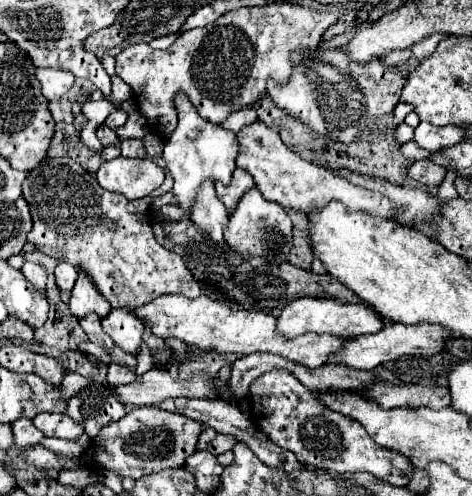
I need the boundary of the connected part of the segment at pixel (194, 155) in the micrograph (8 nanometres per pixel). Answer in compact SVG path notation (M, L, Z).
M177 92L175 108L177 108L179 124L165 142L163 158L167 162L167 170L171 172L171 176L175 180L171 192L179 200L179 206L185 212L189 212L191 204L195 200L197 188L201 186L203 180L213 180L213 182L219 180L223 184L231 182L231 174L235 170L235 156L239 154L239 144L237 144L235 132L227 132L221 124L211 124L211 122L203 120L183 92Z

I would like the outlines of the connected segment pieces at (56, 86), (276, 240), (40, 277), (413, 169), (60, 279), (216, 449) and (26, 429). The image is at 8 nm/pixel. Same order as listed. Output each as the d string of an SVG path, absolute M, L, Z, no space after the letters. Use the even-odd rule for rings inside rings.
M37 68L37 80L41 82L43 96L47 100L55 100L55 98L61 98L63 94L69 92L75 76L71 76L71 72L67 72L67 70Z
M257 188L245 192L237 208L229 214L229 224L225 228L225 242L235 248L241 256L259 256L263 260L281 264L289 260L291 250L291 218L283 206L269 202Z
M25 262L23 268L21 268L23 276L39 290L39 292L45 292L45 282L47 282L47 272L41 264L33 264L33 262Z
M419 160L409 166L409 176L425 186L439 186L445 178L445 168L433 160Z
M59 262L55 268L55 282L59 290L73 290L75 280L77 280L77 268L67 262Z
M217 434L217 436L209 442L207 450L209 450L213 456L219 456L219 454L223 454L223 452L227 452L227 450L233 450L233 446L235 446L235 444L237 444L237 440L235 440L233 436Z
M19 418L11 424L13 436L15 436L15 446L25 448L27 444L39 444L43 438L43 432L39 432L29 418Z

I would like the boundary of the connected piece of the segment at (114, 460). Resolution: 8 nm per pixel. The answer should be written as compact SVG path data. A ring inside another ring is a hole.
M135 406L119 422L111 422L101 428L99 436L91 442L87 450L87 464L91 460L99 468L113 470L117 476L139 480L141 476L161 472L167 468L181 468L185 458L195 452L197 438L201 434L201 424L189 420L175 412L165 412L151 406Z

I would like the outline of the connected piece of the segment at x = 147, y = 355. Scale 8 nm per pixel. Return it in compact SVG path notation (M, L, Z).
M143 342L143 348L139 350L139 356L135 356L135 358L137 358L137 368L135 368L137 374L143 374L153 368L153 356L151 356L151 350L147 348L145 342Z

